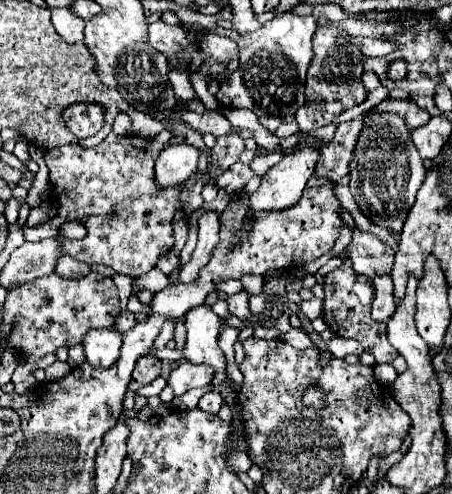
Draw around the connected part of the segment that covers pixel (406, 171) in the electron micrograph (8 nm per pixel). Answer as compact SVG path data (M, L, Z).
M384 113L366 123L362 137L358 139L358 149L354 151L354 161L350 163L350 191L366 217L380 227L400 231L410 207L414 205L416 191L424 181L424 173L422 157L414 149L410 133L398 117Z

